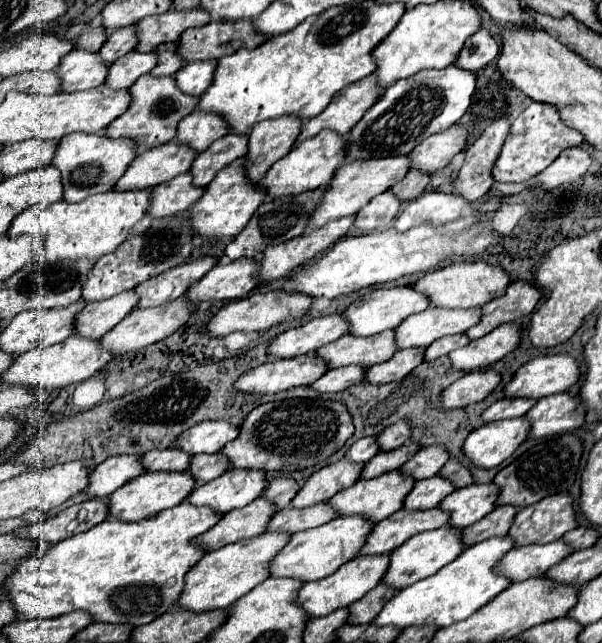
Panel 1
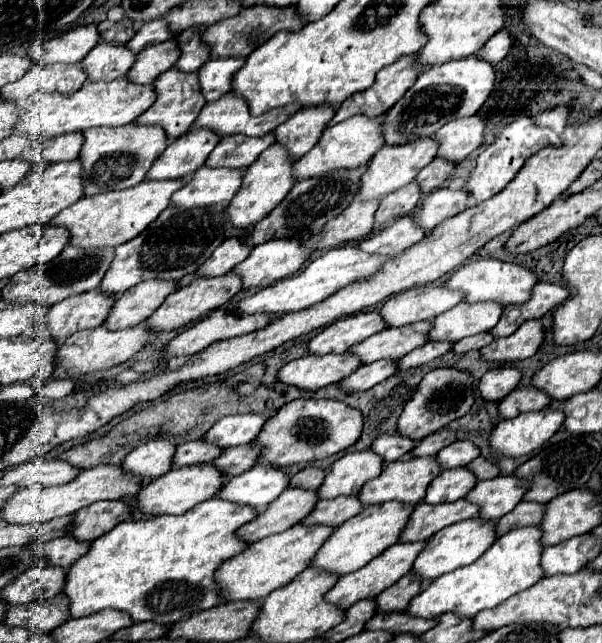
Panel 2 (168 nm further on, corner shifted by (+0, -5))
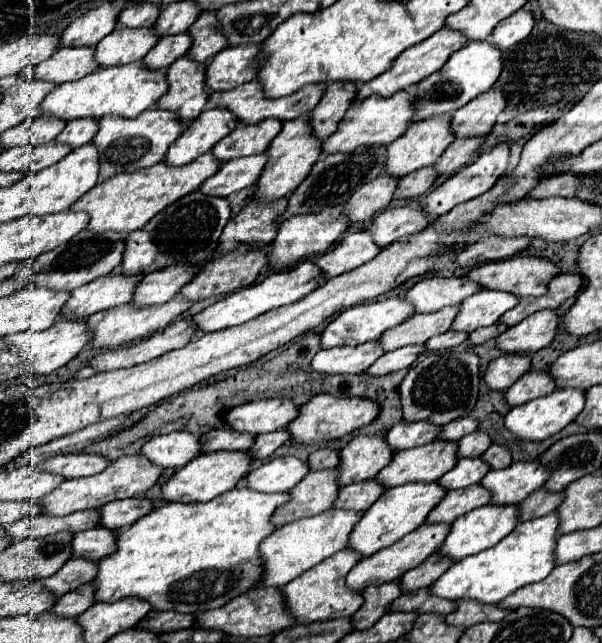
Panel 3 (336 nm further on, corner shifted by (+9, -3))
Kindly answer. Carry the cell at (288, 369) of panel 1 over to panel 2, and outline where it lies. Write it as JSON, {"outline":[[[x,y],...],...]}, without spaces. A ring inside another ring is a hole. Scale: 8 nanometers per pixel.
{"outline":[[[352,352],[344,354],[326,354],[326,356],[302,356],[288,362],[280,372],[278,380],[284,384],[298,386],[302,390],[318,390],[328,384],[340,382],[350,372],[356,372],[362,366],[362,360]]]}

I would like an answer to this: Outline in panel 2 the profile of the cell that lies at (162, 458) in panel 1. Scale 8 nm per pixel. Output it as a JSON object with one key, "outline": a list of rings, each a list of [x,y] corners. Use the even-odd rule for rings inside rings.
{"outline":[[[198,440],[198,442],[184,442],[182,446],[178,446],[178,452],[174,456],[174,466],[188,466],[188,464],[202,464],[202,462],[212,462],[214,458],[218,458],[222,452],[220,446],[214,446],[206,440]]]}

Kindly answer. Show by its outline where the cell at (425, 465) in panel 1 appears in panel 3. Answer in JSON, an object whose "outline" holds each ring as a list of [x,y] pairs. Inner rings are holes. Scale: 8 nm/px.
{"outline":[[[485,432],[465,434],[457,440],[457,458],[477,458],[491,446],[491,440]]]}

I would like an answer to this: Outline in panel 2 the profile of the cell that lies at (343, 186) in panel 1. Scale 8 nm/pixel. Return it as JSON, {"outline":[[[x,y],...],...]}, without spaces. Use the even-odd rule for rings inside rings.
{"outline":[[[422,138],[422,140],[410,140],[402,146],[384,146],[374,160],[368,164],[368,170],[362,176],[360,182],[360,190],[358,190],[358,198],[360,200],[372,200],[372,198],[384,198],[392,192],[396,192],[398,188],[410,184],[418,172],[430,164],[430,160],[434,160],[438,154],[438,138]]]}

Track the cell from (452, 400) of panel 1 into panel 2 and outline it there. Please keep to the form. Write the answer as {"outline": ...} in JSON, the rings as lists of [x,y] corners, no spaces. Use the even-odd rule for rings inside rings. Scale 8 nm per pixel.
{"outline":[[[500,366],[494,370],[488,370],[478,388],[482,398],[486,400],[502,400],[506,394],[510,394],[518,382],[522,378],[522,370],[518,370],[516,366]]]}

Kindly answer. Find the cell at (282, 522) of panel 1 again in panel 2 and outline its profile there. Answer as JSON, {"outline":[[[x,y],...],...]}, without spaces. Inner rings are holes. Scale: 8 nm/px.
{"outline":[[[338,496],[332,500],[320,500],[314,512],[310,512],[310,516],[302,524],[326,524],[336,528],[362,510],[364,508],[362,504],[358,504],[358,496]]]}

